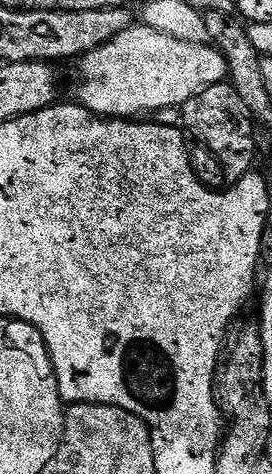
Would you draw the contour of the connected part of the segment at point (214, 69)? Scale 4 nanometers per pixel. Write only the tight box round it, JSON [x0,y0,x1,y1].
[76,26,229,118]

